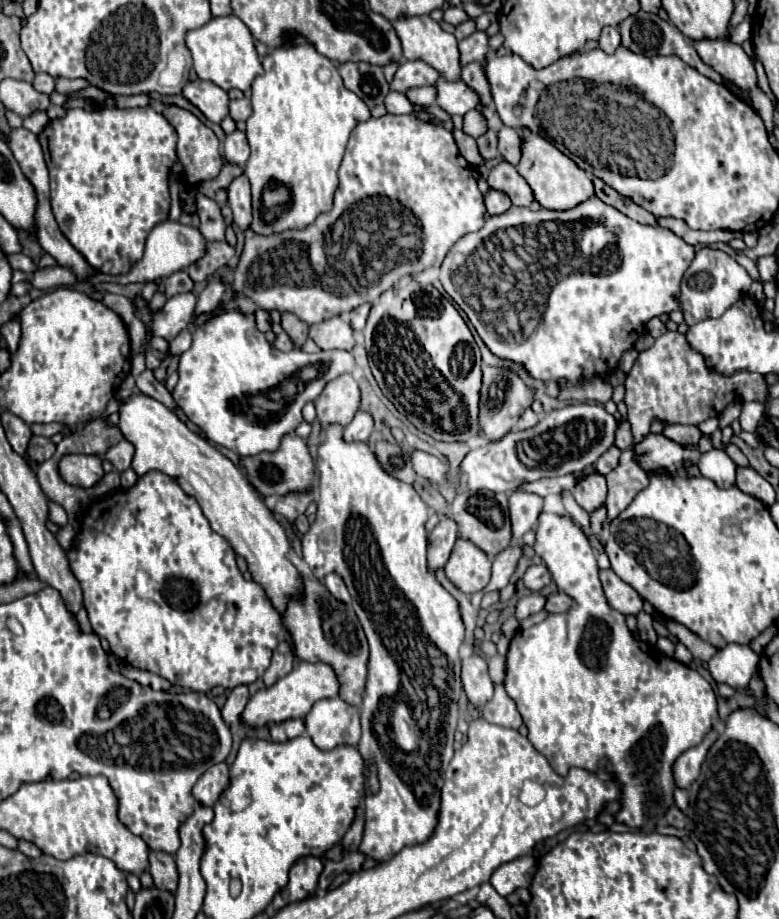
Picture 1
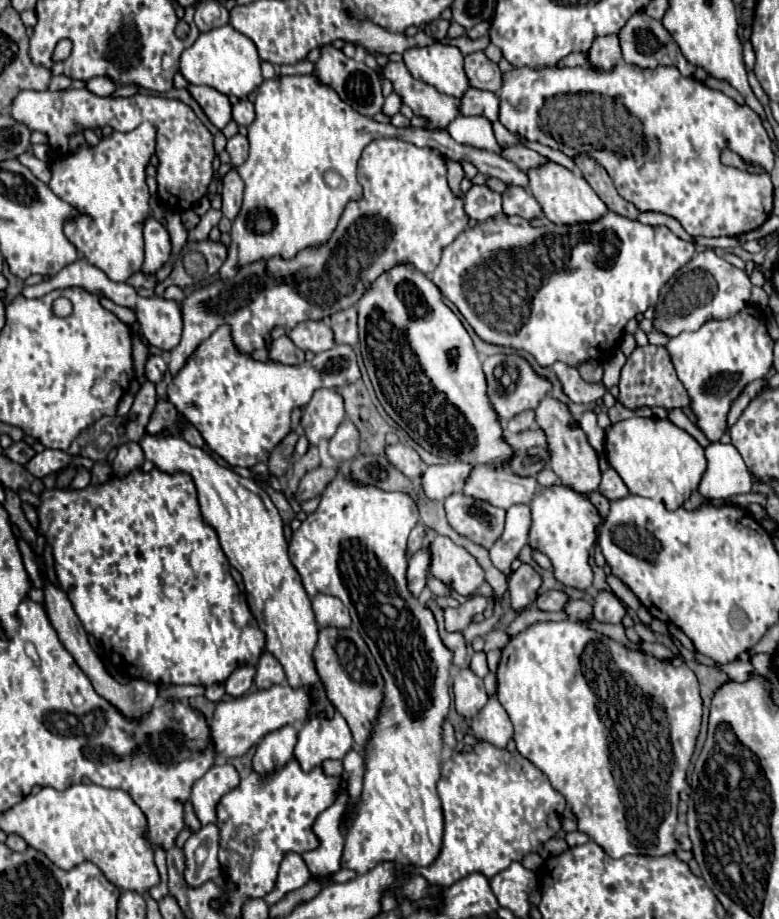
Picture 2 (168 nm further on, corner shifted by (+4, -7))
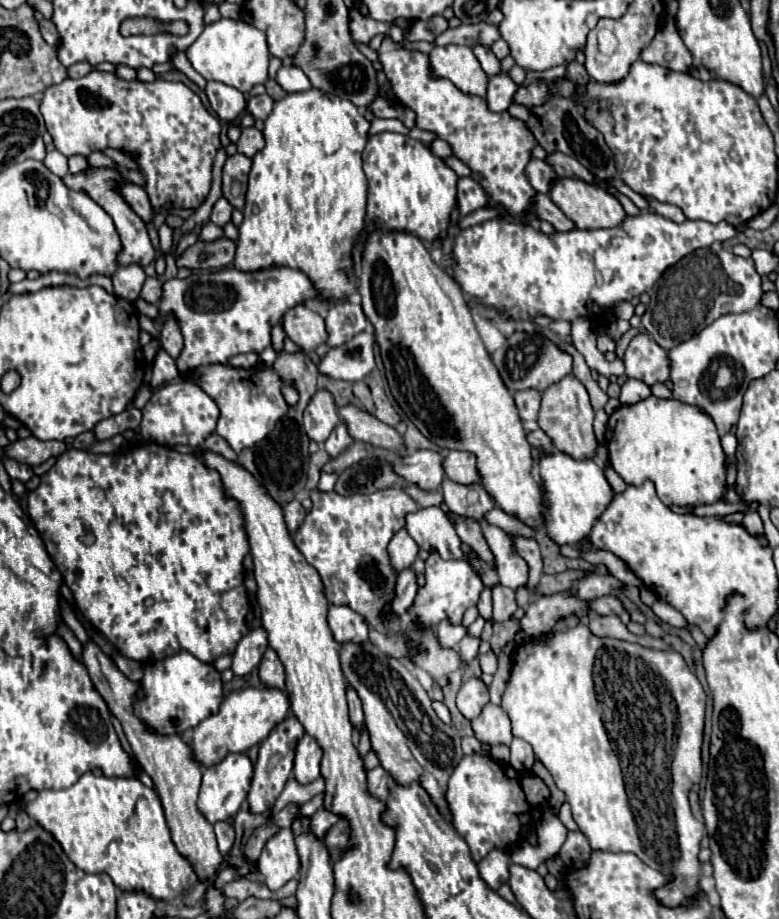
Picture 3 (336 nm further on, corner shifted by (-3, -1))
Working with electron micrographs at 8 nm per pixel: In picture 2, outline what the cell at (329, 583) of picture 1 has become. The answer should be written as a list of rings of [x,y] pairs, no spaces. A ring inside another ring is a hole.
[[[316,595],[312,599],[312,609],[320,627],[326,627],[326,625],[348,627],[350,625],[348,609],[340,603],[340,599],[332,595]]]

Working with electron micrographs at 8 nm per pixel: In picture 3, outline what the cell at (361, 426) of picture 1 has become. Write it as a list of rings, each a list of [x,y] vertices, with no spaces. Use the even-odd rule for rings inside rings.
[[[339,423],[333,433],[329,435],[329,439],[325,441],[325,451],[331,455],[331,457],[337,457],[339,453],[343,453],[349,445],[353,443],[351,435],[347,433],[347,427],[343,423]]]

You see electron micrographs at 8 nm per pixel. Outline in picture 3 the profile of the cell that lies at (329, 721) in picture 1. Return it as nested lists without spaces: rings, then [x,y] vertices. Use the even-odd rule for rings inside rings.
[[[305,735],[295,749],[295,763],[293,775],[295,779],[305,785],[319,777],[319,763],[321,763],[321,747],[315,743],[313,737]]]

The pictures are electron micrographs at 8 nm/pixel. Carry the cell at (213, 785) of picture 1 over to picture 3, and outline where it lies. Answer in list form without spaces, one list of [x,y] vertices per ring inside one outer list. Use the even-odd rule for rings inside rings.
[[[229,753],[221,763],[213,765],[213,767],[207,767],[203,771],[203,783],[201,783],[199,801],[197,801],[197,807],[199,807],[201,815],[211,825],[215,825],[217,821],[235,817],[237,811],[241,809],[247,793],[249,793],[251,777],[253,777],[253,763],[245,753]]]

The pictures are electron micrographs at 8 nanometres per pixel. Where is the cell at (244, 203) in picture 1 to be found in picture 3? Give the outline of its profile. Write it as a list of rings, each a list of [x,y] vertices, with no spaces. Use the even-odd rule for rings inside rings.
[[[243,153],[229,155],[223,165],[223,197],[237,209],[243,209],[245,205],[249,171],[251,159]]]

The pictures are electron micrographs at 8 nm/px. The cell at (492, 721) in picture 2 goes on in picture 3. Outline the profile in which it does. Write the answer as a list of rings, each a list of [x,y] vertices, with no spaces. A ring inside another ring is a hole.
[[[485,705],[483,713],[471,721],[473,733],[481,743],[487,745],[509,745],[513,735],[511,735],[511,721],[503,713],[499,705]]]

